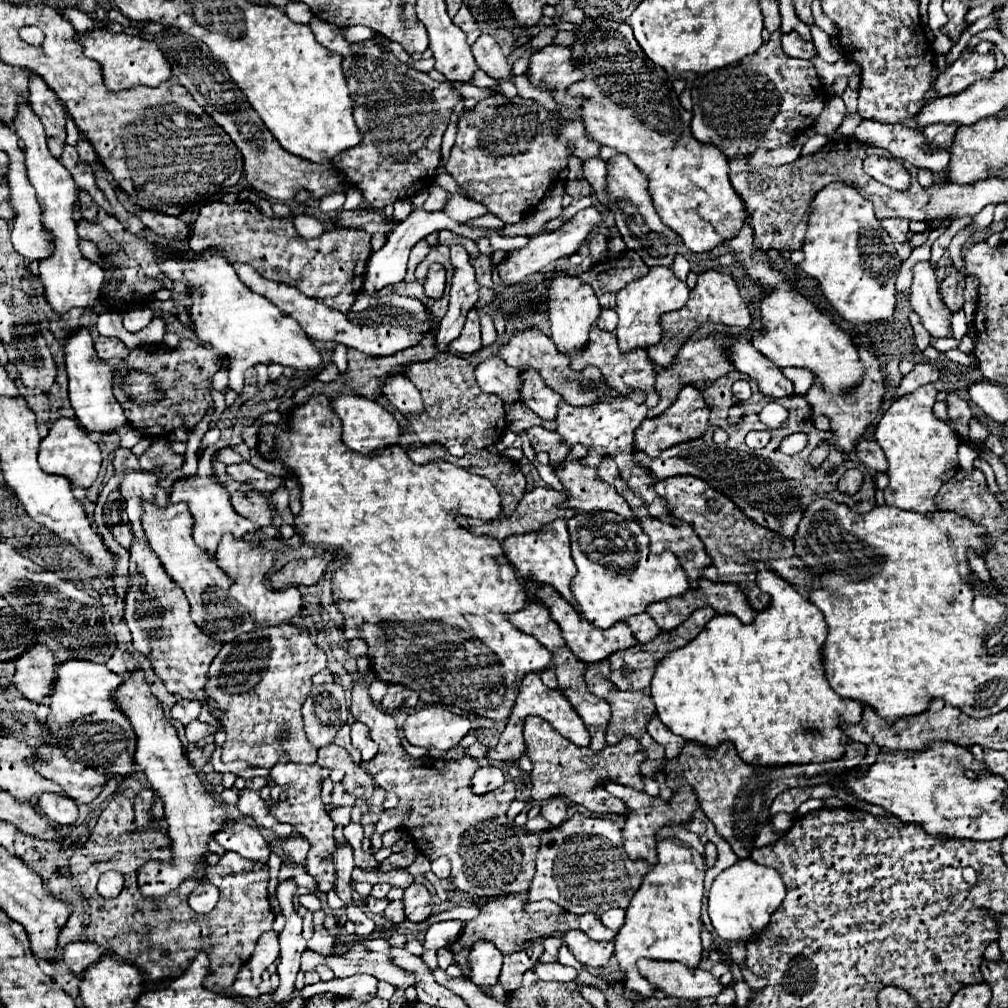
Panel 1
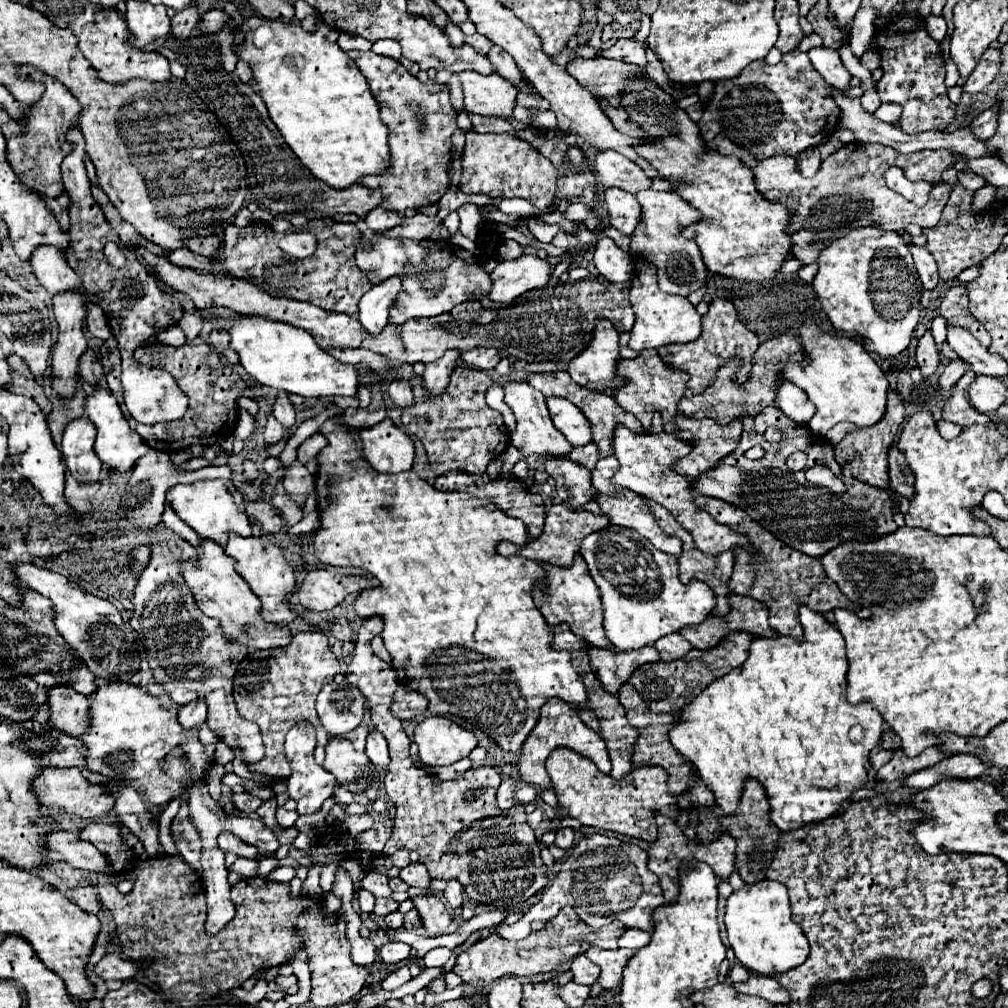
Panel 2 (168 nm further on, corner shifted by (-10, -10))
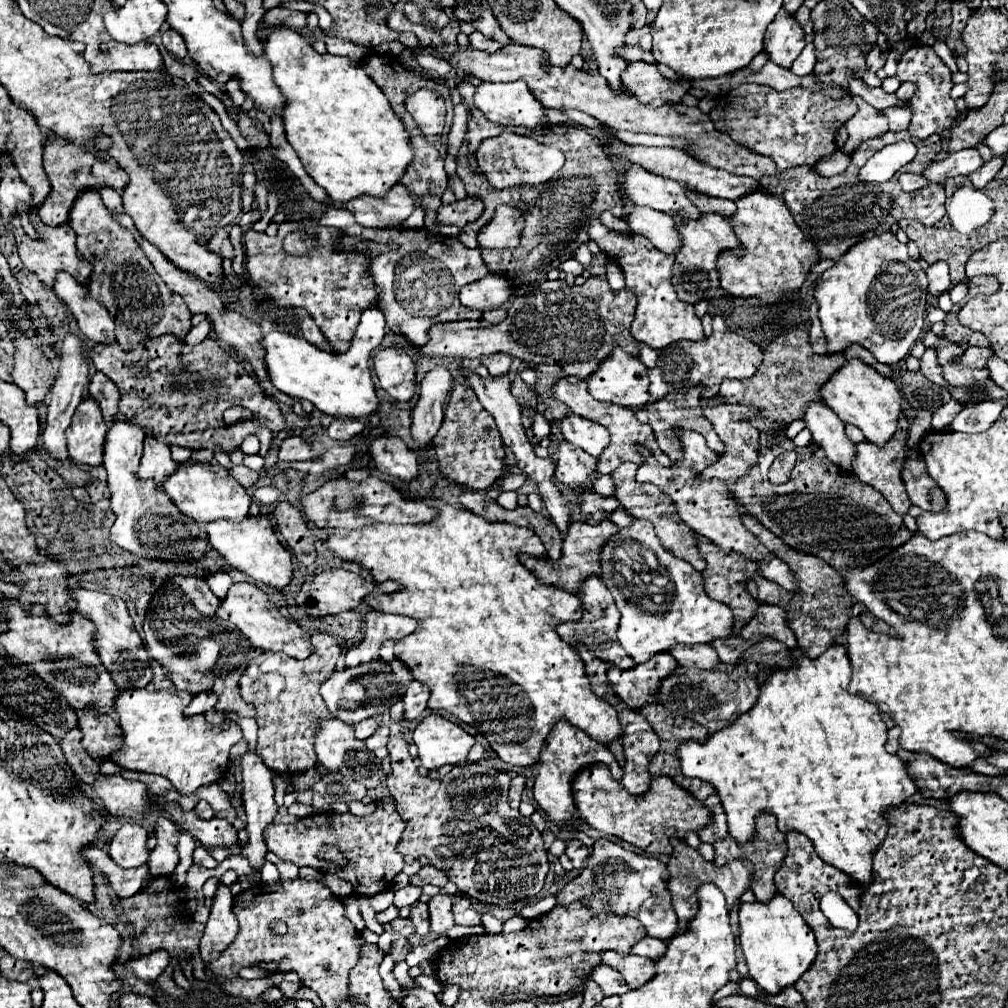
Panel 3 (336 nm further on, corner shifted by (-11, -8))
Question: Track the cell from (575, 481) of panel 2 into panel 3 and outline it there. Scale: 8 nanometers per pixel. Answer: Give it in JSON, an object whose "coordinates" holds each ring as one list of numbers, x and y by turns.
{"coordinates":[[579,491,579,497,581,497,581,503,579,503,581,519,585,523,595,525,595,523,607,519,609,513,619,507,615,497,603,497,603,495,595,493,595,491]]}

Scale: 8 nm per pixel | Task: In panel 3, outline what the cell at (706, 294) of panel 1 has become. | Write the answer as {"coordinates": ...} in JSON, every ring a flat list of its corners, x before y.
{"coordinates":[[719,315,713,317,713,333,705,337,701,343,671,343,669,347,659,351,659,359,655,369,649,371,649,393,657,401,667,393,675,393,697,383,703,385,719,385,723,379,745,379,751,377,763,361,763,349,731,331]]}

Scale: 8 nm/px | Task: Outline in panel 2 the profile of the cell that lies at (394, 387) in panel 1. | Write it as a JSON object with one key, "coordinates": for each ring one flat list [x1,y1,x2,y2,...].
{"coordinates":[[390,377,388,379,388,395,402,409,410,407,414,403,414,395,412,395,410,383,406,379,400,379,400,377]]}

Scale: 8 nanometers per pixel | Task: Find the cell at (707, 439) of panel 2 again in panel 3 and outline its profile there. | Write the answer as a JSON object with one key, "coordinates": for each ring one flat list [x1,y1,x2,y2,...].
{"coordinates":[[728,403,703,408,704,416,711,422,713,429,725,443,725,451,719,453,717,461,713,465,705,467,705,471,701,471,703,479,721,479,721,481,733,483,739,477,743,477,749,471,749,467,757,461,759,431,755,427,751,427,748,422,748,419,755,415,756,412,757,409,753,407]]}

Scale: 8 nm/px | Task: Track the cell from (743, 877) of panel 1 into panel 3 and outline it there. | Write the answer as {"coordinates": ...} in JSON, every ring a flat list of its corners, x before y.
{"coordinates":[[781,893,769,903,755,901,739,905,739,943,749,967,749,977,765,993,779,993,783,987,793,985,811,967,817,955,817,943,811,927]]}

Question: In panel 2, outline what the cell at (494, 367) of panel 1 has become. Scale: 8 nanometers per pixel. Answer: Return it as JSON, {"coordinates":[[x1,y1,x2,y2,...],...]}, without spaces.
{"coordinates":[[508,383,504,385,504,403,510,405,510,409,516,415,516,429,510,433,510,445,514,445,522,458,514,465,512,474,517,479,523,480,528,476,529,468,526,463,526,457,529,453,546,453,550,457,568,457,572,451,572,445,566,441,566,437,554,427,548,407,546,407,546,397,532,389,528,383]]}

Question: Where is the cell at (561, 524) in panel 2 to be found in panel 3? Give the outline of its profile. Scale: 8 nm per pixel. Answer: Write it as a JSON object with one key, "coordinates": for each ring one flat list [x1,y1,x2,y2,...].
{"coordinates":[[609,519,597,523,597,525,589,525,585,521,571,521,569,527,567,527,567,533,563,533,563,547,561,547,561,557,557,561,549,559,549,557,531,557,531,555,525,555,521,553,519,559,521,563,531,571,535,573,541,583,553,583,569,593,575,593,579,587,579,583,591,575,597,575,599,573,599,567,597,567,597,555,599,555,599,549,601,545,605,543,605,539,609,539,613,533,617,533,619,527,615,523,611,523]]}

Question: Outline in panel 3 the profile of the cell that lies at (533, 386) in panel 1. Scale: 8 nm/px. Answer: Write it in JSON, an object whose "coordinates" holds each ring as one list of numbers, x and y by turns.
{"coordinates":[[571,413,559,421,563,437,573,443,575,447,581,447,593,457,599,457,601,451,609,445,609,431,601,427,599,423,593,423,589,419,581,419,579,415]]}

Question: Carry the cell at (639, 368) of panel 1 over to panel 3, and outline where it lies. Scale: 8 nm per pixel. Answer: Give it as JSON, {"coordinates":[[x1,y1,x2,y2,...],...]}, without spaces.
{"coordinates":[[697,385,693,387,691,393,673,393,673,395,667,395,665,399,659,399,659,401,653,401,653,403,647,403,645,407,639,407,635,411,637,419,641,423,647,423,653,427,653,433,655,433,655,439,657,439,657,445,663,453,669,455,671,461,679,461,681,459,681,445,679,445,679,439,675,435,675,427,681,427,681,429,687,429,687,425,691,427,691,431,697,431,701,433,705,439,707,439,707,445,721,453,723,451,723,443,721,439,717,437,715,429,711,427,711,423,701,415,701,391,703,391,703,385]]}

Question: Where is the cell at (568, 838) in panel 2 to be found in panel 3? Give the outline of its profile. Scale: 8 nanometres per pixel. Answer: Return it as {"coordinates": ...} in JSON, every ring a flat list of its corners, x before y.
{"coordinates":[[571,839,571,841,567,843,565,855,571,859,571,863,573,863,575,869,581,869,581,867,585,865,585,859,589,857,589,847,585,847,585,845,583,845,581,841,577,841,577,839]]}

